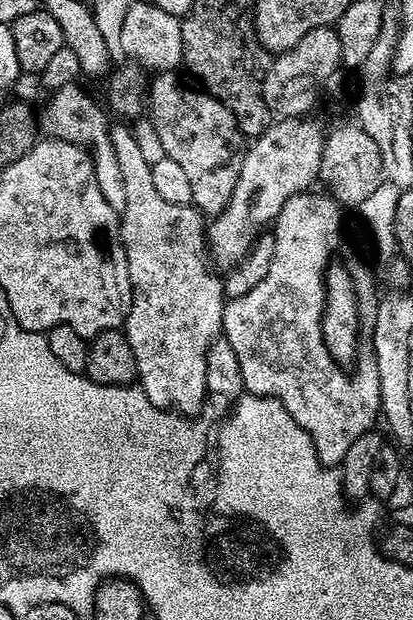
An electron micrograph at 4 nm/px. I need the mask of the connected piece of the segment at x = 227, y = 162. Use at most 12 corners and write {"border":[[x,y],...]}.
{"border":[[178,70],[160,71],[146,118],[204,216],[241,177],[237,117]]}

